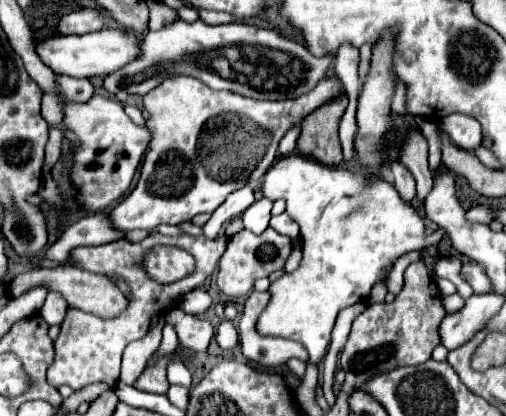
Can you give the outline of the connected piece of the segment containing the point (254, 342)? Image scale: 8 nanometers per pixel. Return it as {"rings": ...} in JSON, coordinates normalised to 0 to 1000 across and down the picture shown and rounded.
{"rings":[[[500,697],[484,726],[480,760],[472,774],[472,822],[476,822],[480,856],[524,885],[555,880],[571,861],[591,861],[603,870],[611,856],[607,856],[603,832],[595,832],[591,822],[563,817],[563,813],[524,813],[524,808],[508,803],[508,793],[504,793],[508,760],[522,745],[532,721],[532,700]]]}

